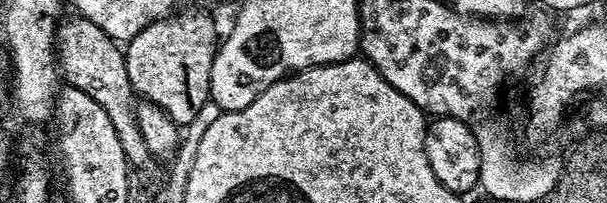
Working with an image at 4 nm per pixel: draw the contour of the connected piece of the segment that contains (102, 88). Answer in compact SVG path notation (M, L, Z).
M73 16L66 26L65 23L58 25L56 48L60 77L64 81L66 78L69 81L66 83L72 89L87 92L87 96L91 96L95 104L99 104L99 108L103 108L103 112L111 116L111 124L115 124L115 132L119 136L126 162L134 171L151 169L155 165L155 159L139 130L133 85L127 76L122 47L91 20Z

